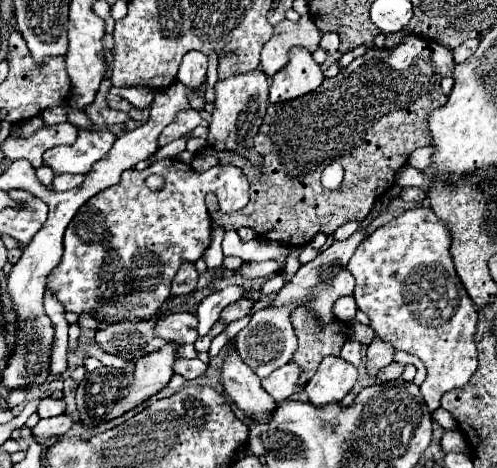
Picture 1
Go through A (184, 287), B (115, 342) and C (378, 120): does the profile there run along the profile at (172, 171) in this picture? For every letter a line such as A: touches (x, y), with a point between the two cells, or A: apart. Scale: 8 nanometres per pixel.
A: touches (176, 274)
B: touches (130, 321)
C: touches (220, 164)

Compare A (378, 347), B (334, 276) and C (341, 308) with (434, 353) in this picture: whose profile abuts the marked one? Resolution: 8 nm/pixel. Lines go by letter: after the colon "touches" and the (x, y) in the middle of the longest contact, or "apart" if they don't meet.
A: touches (386, 341)
B: touches (348, 263)
C: touches (355, 302)

